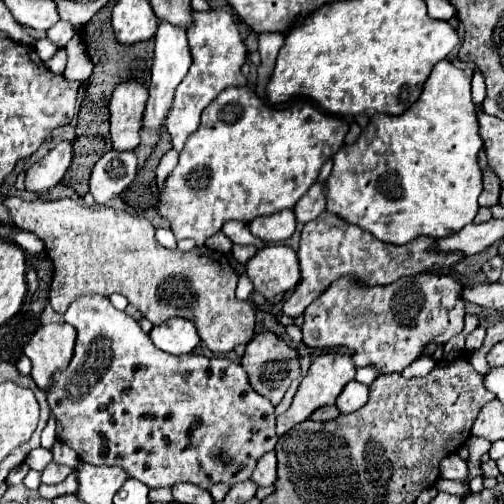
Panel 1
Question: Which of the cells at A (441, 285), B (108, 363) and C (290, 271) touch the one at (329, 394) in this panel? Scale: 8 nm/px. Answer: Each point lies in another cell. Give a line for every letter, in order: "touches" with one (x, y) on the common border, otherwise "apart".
A: touches (354, 362)
B: touches (275, 427)
C: apart

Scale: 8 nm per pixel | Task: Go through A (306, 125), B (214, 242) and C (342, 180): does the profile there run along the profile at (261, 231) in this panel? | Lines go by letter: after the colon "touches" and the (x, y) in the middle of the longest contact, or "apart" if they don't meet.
A: touches (270, 213)
B: apart
C: apart

